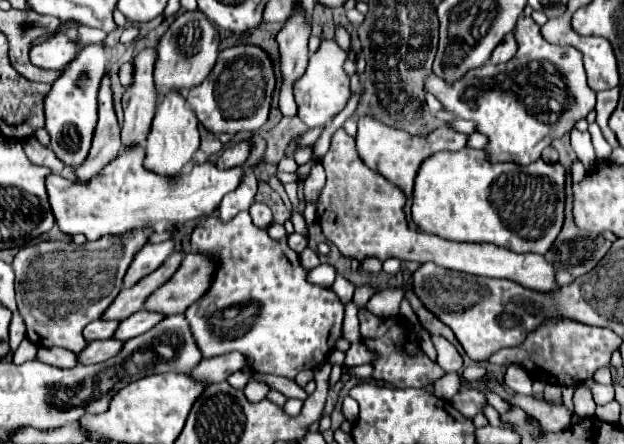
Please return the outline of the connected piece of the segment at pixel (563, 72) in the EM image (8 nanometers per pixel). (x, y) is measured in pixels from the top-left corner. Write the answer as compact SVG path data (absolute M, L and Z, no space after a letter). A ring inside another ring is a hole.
M529 16L517 20L513 34L517 40L517 54L507 64L483 64L451 84L431 72L425 78L423 88L437 96L443 106L435 112L435 118L443 122L457 118L475 122L477 132L489 140L487 148L483 148L489 162L527 166L539 160L539 142L561 138L575 122L595 108L595 92L587 84L581 54L573 46L553 46L545 42L539 34L539 26ZM481 82L485 82L483 86L487 88L479 88Z

